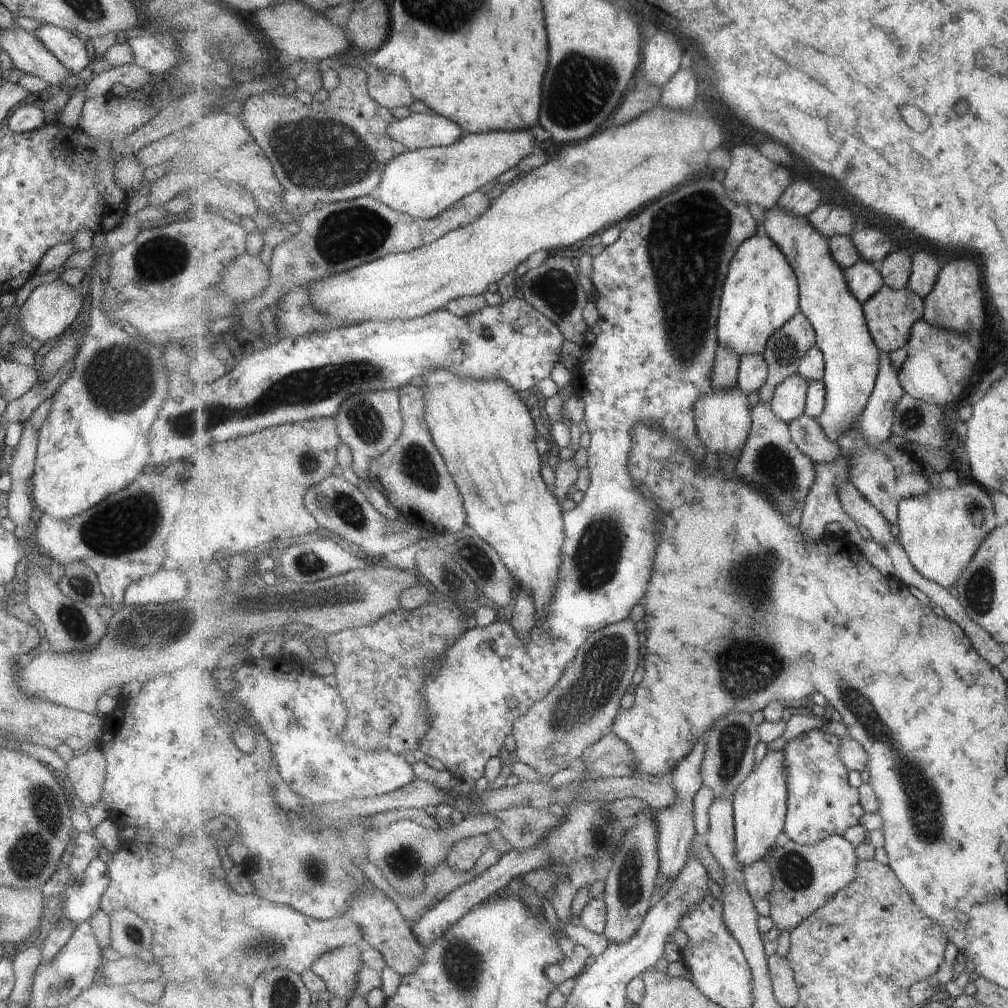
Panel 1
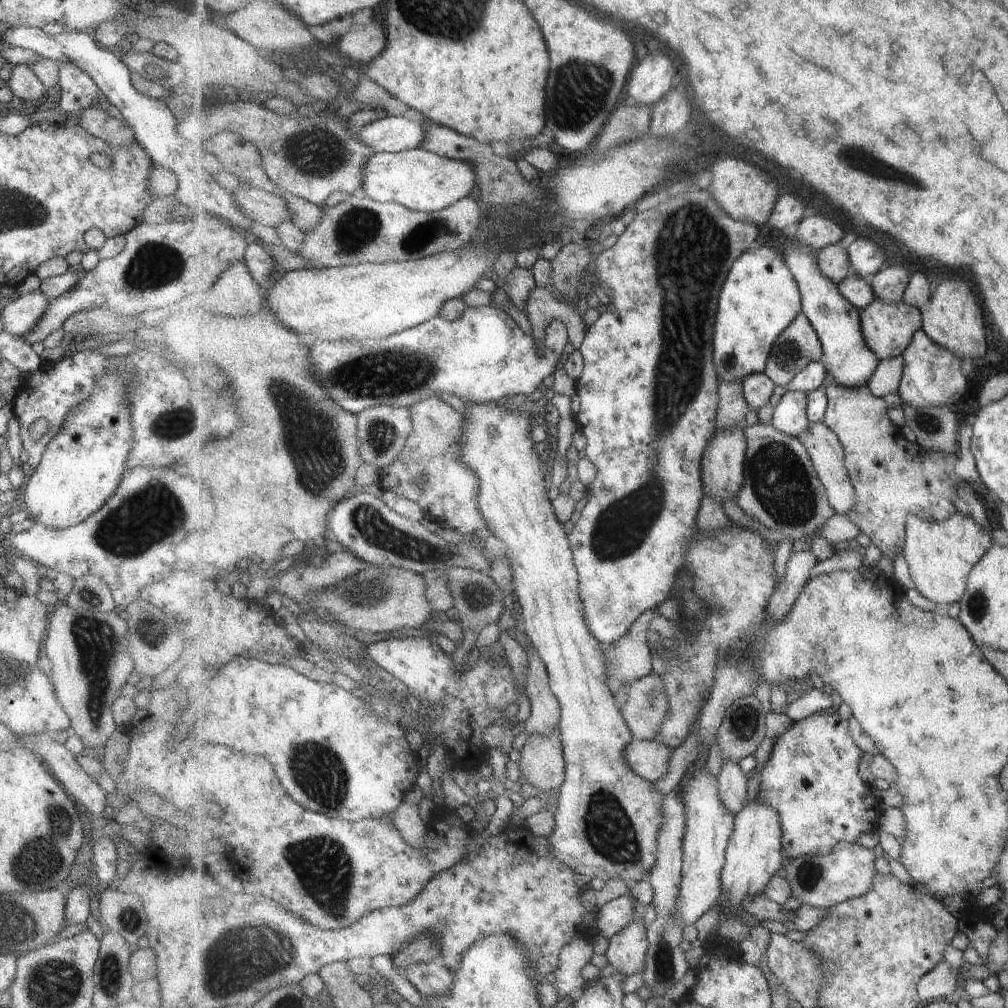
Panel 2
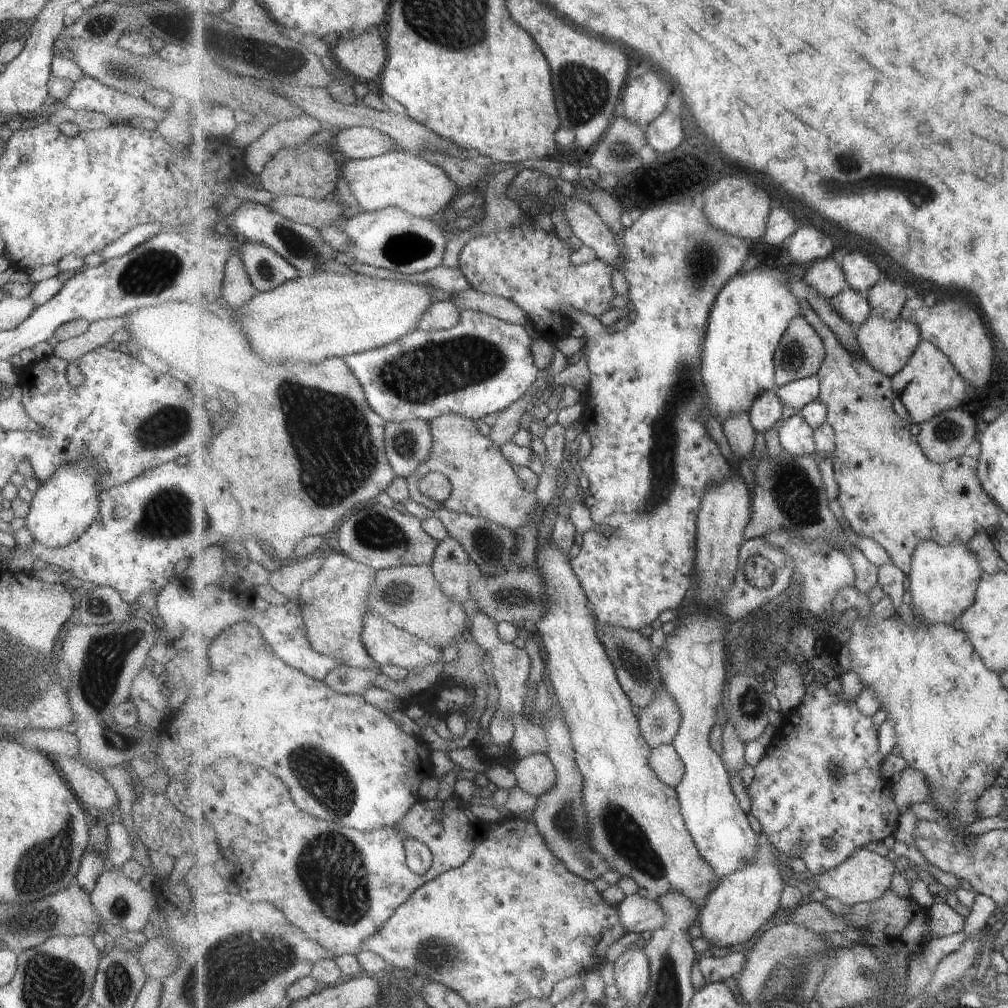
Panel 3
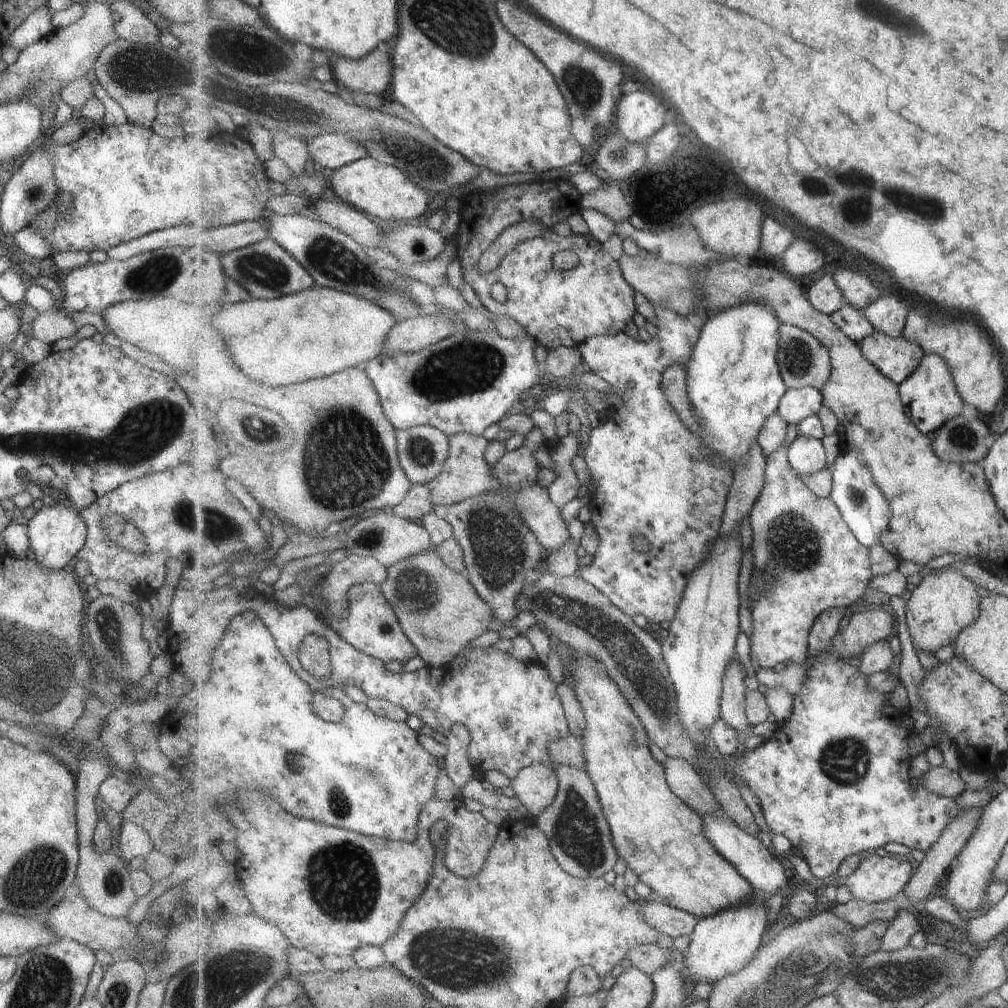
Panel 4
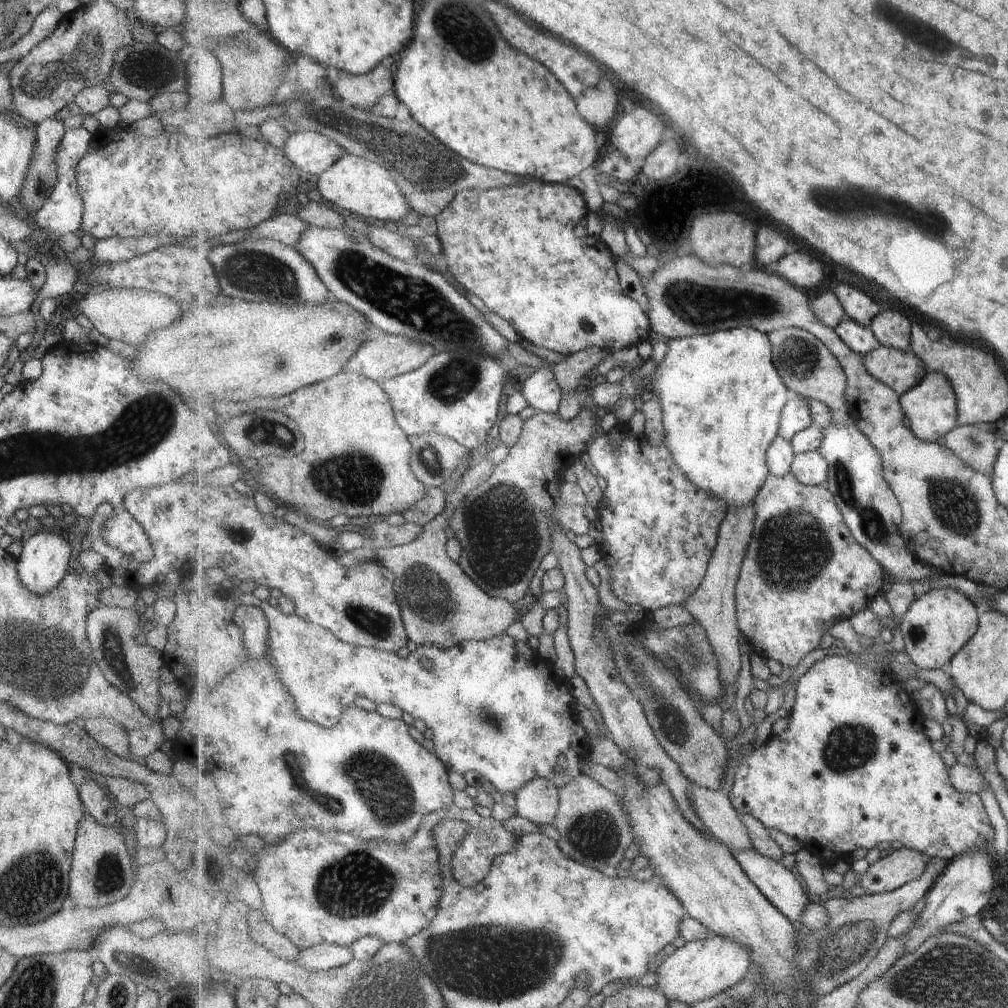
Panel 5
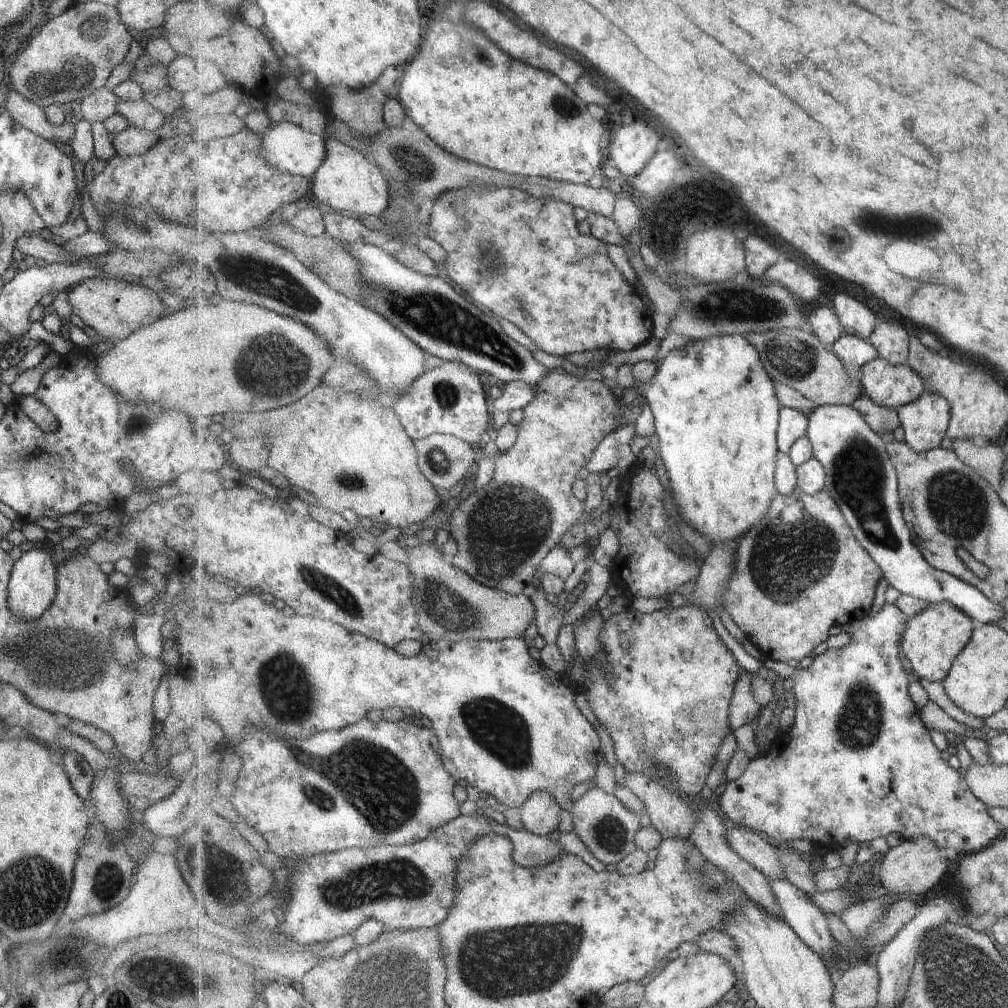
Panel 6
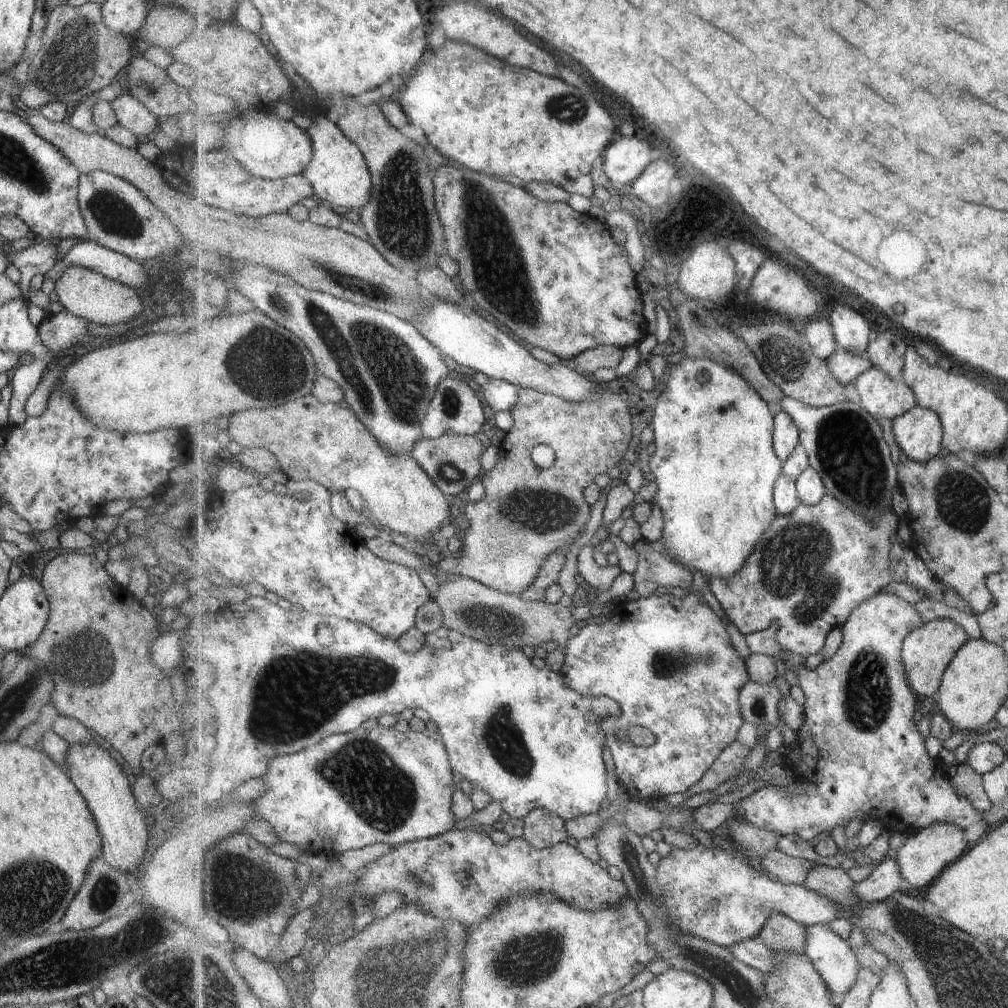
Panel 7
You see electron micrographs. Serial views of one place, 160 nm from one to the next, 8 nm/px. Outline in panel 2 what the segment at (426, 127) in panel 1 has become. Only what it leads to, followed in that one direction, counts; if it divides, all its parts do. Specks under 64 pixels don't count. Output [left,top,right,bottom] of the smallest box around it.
[360,117,425,153]

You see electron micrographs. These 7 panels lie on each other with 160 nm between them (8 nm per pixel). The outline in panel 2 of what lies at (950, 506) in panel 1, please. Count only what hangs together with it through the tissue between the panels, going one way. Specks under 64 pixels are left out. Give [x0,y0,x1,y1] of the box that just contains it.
[903,512,991,611]

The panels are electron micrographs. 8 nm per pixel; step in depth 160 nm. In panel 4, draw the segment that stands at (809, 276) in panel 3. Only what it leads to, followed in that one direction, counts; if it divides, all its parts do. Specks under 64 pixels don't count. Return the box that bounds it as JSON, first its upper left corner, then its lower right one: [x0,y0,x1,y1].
[807,276,847,316]

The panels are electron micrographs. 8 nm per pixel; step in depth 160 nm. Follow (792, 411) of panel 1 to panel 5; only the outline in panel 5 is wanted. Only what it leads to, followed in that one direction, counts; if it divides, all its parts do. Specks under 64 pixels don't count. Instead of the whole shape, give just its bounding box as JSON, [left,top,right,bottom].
[792,450,829,487]

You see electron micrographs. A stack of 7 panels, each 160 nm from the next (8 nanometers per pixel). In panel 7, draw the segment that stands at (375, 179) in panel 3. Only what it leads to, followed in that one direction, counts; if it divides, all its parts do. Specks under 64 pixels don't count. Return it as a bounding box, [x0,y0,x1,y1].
[303,116,373,210]

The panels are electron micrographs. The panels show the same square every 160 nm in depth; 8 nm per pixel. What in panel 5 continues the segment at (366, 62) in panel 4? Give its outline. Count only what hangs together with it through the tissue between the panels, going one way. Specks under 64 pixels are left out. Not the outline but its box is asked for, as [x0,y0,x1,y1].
[332,65,396,112]

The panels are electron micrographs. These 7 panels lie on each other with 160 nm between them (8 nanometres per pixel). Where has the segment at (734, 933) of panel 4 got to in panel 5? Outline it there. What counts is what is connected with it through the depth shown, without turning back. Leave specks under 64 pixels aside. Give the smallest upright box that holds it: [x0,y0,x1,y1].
[656,934,750,1006]

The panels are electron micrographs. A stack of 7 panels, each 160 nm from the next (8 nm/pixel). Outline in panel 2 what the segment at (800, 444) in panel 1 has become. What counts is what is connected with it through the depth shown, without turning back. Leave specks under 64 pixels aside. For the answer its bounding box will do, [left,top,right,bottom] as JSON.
[799,422,857,514]

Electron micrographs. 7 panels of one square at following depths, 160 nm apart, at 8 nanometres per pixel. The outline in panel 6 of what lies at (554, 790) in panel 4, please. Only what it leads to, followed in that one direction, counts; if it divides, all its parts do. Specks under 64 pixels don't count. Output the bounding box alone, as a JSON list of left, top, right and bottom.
[521,791,563,837]

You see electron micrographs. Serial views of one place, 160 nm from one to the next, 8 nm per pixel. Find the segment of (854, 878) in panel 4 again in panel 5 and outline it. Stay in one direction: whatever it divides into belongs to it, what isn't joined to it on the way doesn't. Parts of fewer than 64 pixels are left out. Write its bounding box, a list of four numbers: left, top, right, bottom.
[859,846,928,895]

